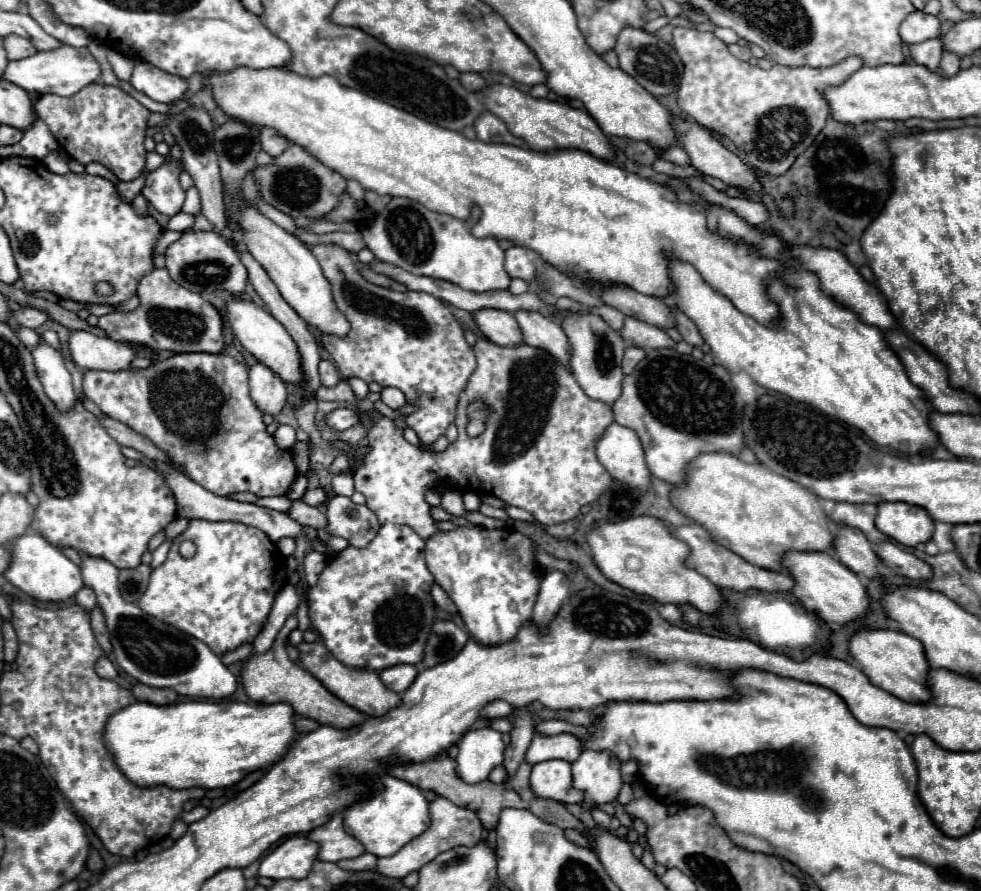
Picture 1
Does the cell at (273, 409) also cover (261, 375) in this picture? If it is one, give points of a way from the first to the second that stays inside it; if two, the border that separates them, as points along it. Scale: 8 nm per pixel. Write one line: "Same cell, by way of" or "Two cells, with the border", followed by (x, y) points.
Same cell, by way of (261, 394)

